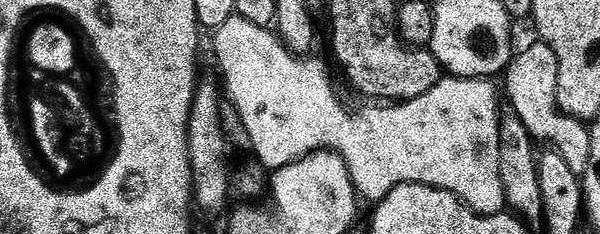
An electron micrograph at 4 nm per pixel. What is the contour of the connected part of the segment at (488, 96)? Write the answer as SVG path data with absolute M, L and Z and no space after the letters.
M234 16L225 22L225 26L214 29L215 36L215 56L219 59L219 68L223 71L222 87L225 89L225 96L231 99L231 104L235 107L235 112L239 115L239 120L243 123L243 128L247 131L247 140L251 143L251 148L255 151L254 159L267 170L278 170L289 166L313 154L314 152L326 152L330 150L336 157L343 159L342 167L346 175L351 177L351 182L355 186L356 193L372 202L385 199L394 188L400 188L402 184L424 184L434 188L444 188L445 191L453 193L456 198L462 200L464 204L473 212L478 212L481 216L497 216L504 211L507 199L505 190L501 186L501 174L499 173L499 96L495 93L495 88L490 79L485 80L464 80L454 74L443 78L439 84L433 86L427 94L422 94L416 100L396 103L394 106L377 106L381 108L367 108L364 112L350 112L345 105L339 101L339 96L335 93L335 88L331 85L331 76L327 73L327 68L316 58L300 58L292 56L291 51L280 42L278 35L272 30L261 30L261 26L253 26L253 22L245 22L245 18Z

